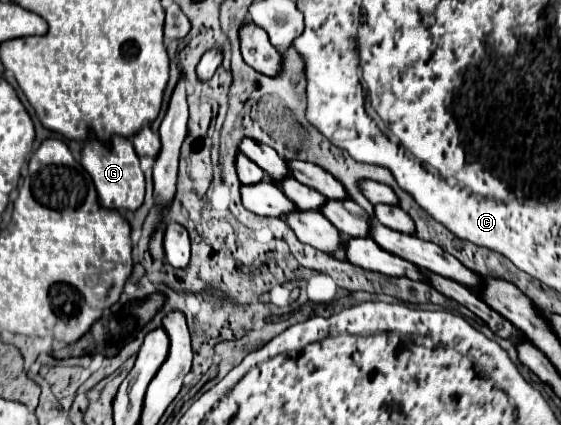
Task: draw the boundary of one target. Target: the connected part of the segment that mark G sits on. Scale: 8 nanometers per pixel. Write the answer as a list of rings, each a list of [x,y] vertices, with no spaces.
[[[113,137],[111,147],[105,147],[101,141],[97,139],[89,139],[83,147],[83,159],[81,165],[85,167],[85,171],[91,175],[93,185],[97,189],[97,197],[99,197],[99,205],[105,209],[127,209],[127,211],[135,211],[143,205],[143,197],[145,197],[145,177],[143,171],[139,167],[139,157],[135,155],[133,143],[125,137]]]

